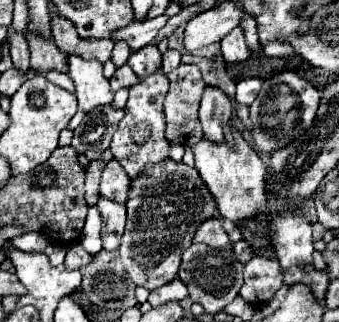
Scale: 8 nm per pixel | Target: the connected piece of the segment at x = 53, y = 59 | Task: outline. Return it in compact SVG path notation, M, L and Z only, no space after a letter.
M26 35L28 39L28 47L30 47L30 67L40 73L46 75L48 71L60 71L60 73L68 73L68 61L66 55L62 55L62 51L58 51L58 47L50 41L50 43L42 43L42 39L30 39L30 35Z

